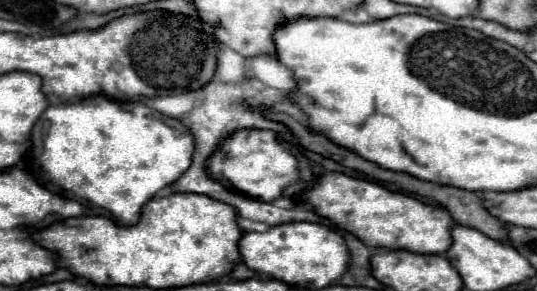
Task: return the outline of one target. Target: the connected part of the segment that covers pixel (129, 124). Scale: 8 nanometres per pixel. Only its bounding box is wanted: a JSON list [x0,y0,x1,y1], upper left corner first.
[32,95,194,225]

